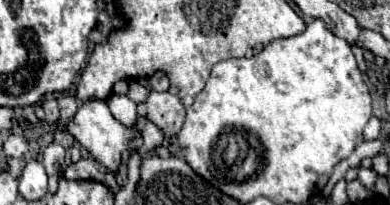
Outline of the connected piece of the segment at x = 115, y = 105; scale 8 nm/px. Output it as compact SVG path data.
M112 93L107 99L109 109L123 126L135 126L137 122L137 104L126 95Z

